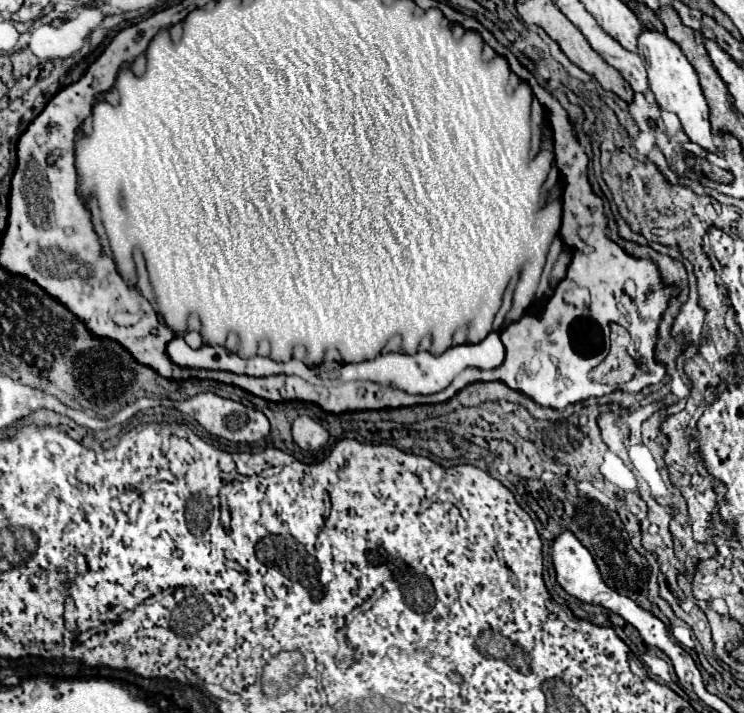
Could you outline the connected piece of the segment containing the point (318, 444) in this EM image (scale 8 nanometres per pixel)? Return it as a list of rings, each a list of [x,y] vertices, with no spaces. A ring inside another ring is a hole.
[[[299,416],[293,422],[293,440],[299,448],[313,452],[321,450],[327,444],[329,432],[309,416]]]

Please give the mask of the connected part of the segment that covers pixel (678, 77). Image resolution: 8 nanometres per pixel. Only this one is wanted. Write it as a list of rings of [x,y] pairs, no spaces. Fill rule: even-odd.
[[[645,30],[639,38],[639,56],[645,62],[645,68],[649,74],[649,84],[657,98],[659,108],[675,112],[679,116],[683,130],[691,142],[697,142],[707,152],[715,152],[717,146],[713,142],[713,134],[711,134],[711,126],[709,126],[709,106],[707,106],[703,90],[699,86],[697,72],[693,70],[693,66],[685,58],[685,54],[665,34]]]

